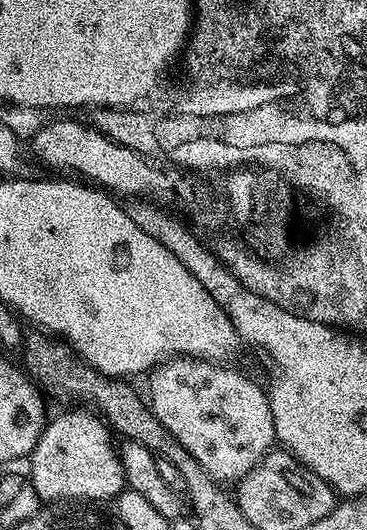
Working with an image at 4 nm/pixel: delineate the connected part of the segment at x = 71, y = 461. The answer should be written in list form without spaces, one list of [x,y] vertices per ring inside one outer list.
[[[67,409],[64,415],[59,415],[55,420],[48,422],[43,428],[41,437],[37,441],[37,445],[31,450],[29,456],[29,464],[31,463],[31,479],[29,475],[29,483],[35,486],[35,491],[43,499],[75,499],[71,501],[95,501],[91,499],[107,499],[107,501],[114,500],[115,496],[119,494],[120,491],[124,490],[125,480],[123,478],[123,467],[119,463],[119,453],[116,444],[111,444],[111,439],[113,440],[112,432],[109,430],[106,423],[103,422],[102,418],[98,414],[92,413],[87,409]]]

